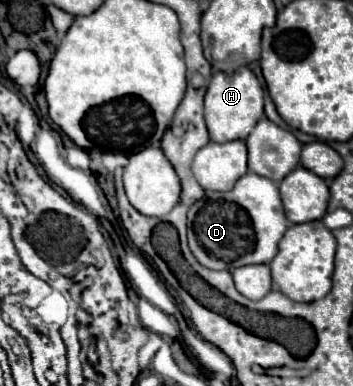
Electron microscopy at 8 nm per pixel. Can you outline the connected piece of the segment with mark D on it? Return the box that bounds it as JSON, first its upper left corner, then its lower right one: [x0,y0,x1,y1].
[189,172,289,270]

